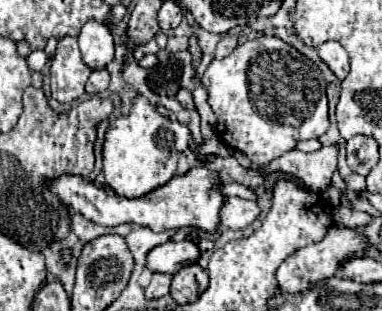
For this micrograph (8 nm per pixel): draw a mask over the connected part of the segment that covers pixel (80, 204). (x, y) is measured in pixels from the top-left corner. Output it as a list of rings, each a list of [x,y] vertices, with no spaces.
[[[194,166],[186,174],[172,176],[166,184],[162,184],[162,188],[154,188],[154,192],[148,192],[146,196],[140,198],[122,198],[108,188],[94,186],[90,180],[82,176],[60,176],[58,180],[52,180],[48,186],[66,206],[72,206],[72,210],[80,212],[84,218],[96,224],[102,226],[138,224],[152,228],[154,232],[192,226],[216,234],[220,224],[220,208],[226,200],[226,196],[220,192],[218,174],[206,166]]]

